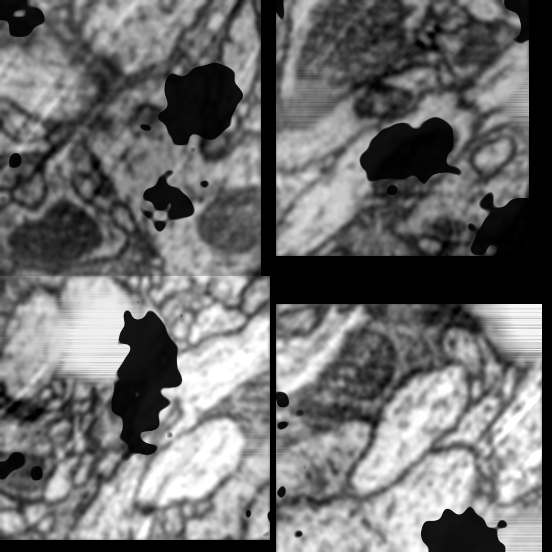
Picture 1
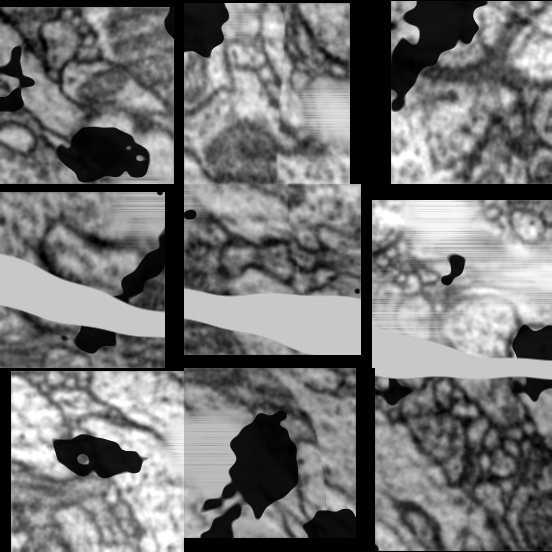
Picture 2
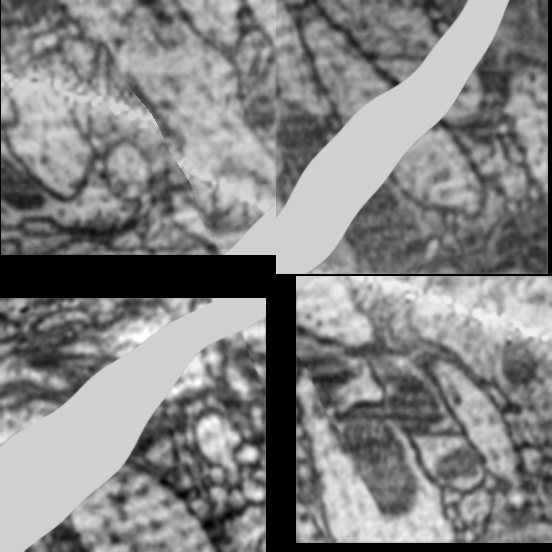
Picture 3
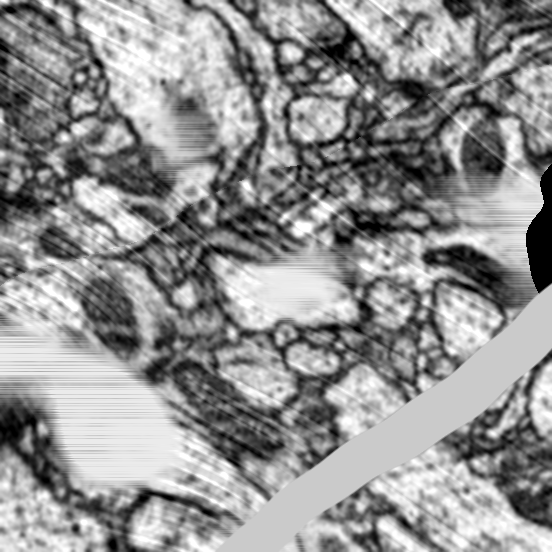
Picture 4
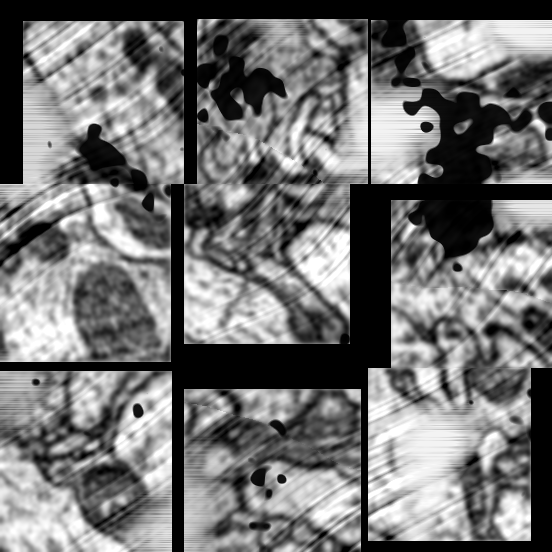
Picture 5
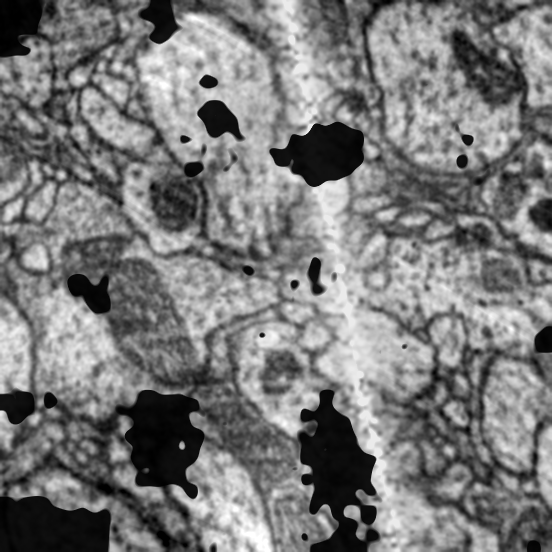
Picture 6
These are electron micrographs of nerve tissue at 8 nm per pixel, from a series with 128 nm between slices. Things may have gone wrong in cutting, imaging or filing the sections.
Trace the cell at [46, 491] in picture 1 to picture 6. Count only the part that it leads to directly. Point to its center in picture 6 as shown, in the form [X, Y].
[455, 413]

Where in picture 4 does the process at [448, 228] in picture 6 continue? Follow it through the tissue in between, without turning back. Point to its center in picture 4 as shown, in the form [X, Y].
[414, 219]

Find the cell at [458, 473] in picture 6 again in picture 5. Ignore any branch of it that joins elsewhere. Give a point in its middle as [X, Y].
[65, 446]

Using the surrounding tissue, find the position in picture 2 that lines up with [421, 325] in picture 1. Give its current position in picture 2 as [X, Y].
[104, 274]

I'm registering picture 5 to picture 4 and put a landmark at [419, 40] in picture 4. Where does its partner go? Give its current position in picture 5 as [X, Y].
[119, 104]

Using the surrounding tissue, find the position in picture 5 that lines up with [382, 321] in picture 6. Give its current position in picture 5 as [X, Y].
[400, 330]

